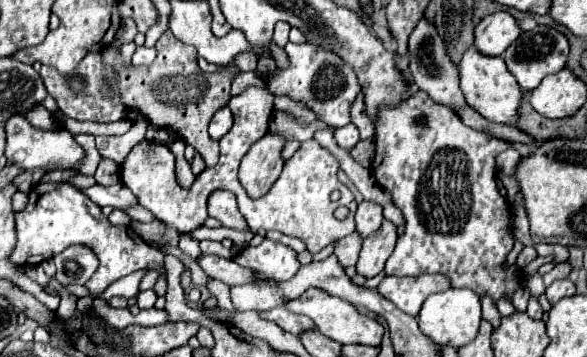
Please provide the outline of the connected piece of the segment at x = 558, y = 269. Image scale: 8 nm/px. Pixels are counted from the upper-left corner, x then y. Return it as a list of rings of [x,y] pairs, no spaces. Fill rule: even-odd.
[[[556,263],[556,267],[554,267],[550,273],[544,275],[544,285],[548,287],[548,285],[550,285],[552,281],[556,281],[556,279],[566,279],[568,273],[570,273],[570,265],[568,265],[568,263]]]

